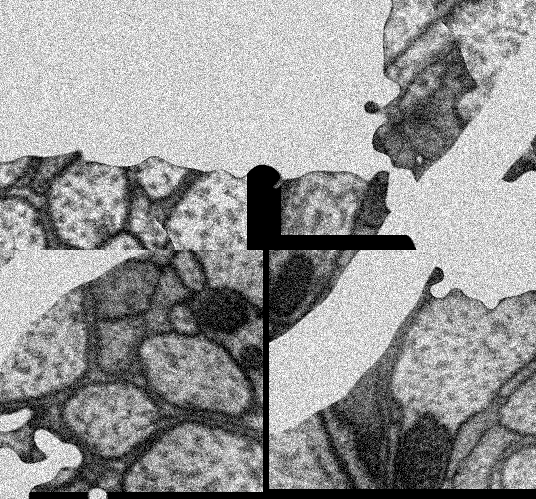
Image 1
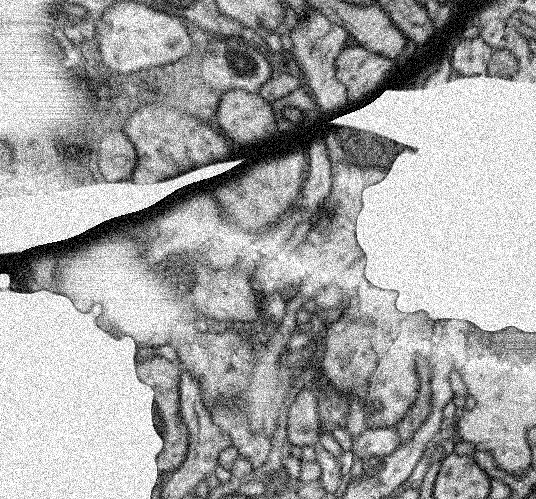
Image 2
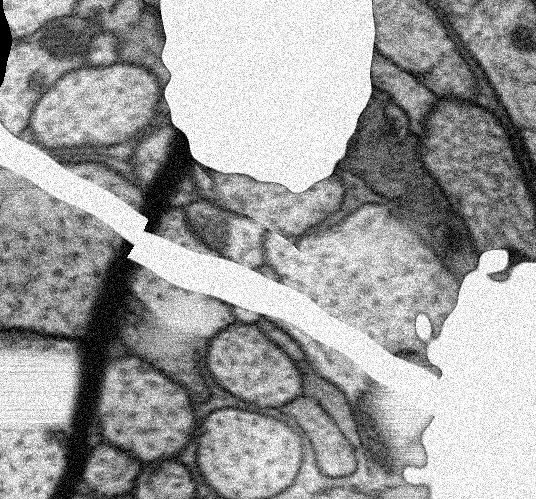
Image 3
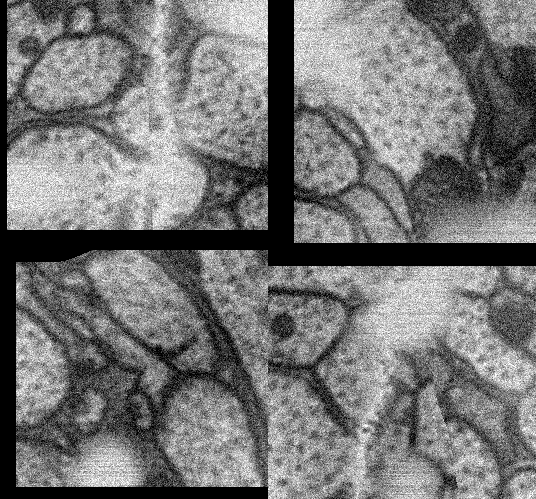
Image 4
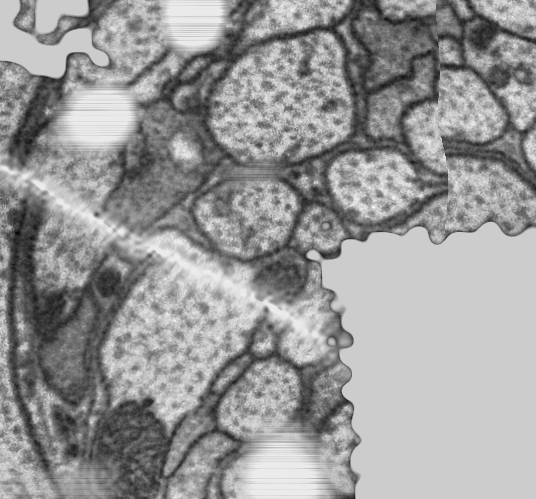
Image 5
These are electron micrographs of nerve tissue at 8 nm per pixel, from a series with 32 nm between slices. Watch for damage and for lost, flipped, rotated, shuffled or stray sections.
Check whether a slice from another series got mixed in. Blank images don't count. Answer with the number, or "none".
2

